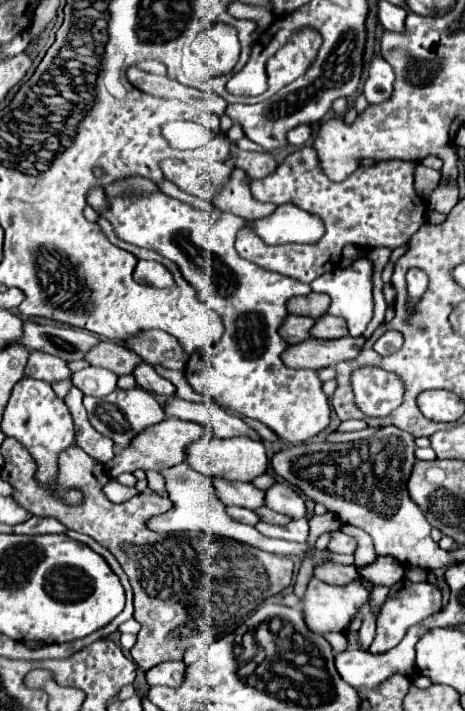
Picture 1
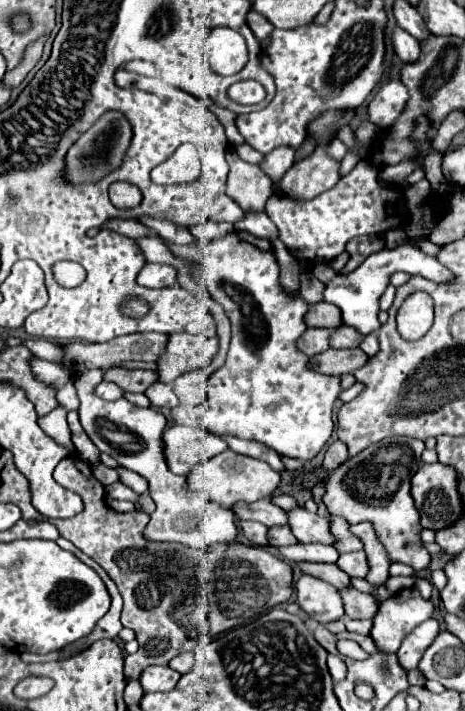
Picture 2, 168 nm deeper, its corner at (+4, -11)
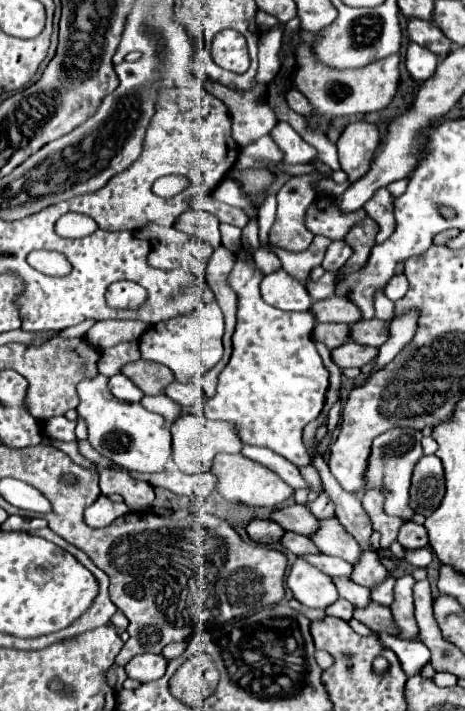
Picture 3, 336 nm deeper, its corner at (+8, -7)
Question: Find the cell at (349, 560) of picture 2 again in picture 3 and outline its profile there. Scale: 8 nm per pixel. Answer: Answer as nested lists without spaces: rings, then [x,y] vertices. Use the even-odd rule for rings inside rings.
[[[363,551],[361,561],[353,569],[353,581],[367,589],[373,589],[375,585],[383,583],[385,577],[387,577],[387,569],[379,563],[377,555],[371,551]]]

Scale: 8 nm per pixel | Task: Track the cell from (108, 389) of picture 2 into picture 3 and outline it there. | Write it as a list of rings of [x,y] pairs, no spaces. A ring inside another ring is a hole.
[[[121,373],[109,379],[109,389],[121,401],[141,401],[143,399],[143,391],[139,391],[139,387],[135,387],[135,383],[131,383],[131,379],[125,379],[125,375]]]

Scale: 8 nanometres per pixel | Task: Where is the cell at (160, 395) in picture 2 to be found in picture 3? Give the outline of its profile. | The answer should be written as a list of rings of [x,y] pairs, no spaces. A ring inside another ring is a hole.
[[[175,381],[165,389],[165,395],[183,407],[191,407],[191,405],[197,407],[197,405],[203,405],[207,401],[205,391],[199,385],[191,385],[191,383],[183,385],[183,383]]]

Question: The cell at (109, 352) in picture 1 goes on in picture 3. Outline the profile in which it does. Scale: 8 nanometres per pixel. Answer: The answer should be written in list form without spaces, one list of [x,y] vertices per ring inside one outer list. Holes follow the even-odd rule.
[[[145,359],[127,363],[121,373],[127,375],[145,395],[161,395],[163,387],[167,387],[175,381],[175,375],[171,369],[167,369],[165,365],[159,365],[159,363],[145,361]]]

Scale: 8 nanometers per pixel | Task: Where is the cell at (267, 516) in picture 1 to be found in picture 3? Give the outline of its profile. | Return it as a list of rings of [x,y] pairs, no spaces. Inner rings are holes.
[[[285,533],[281,539],[281,545],[293,551],[295,555],[309,555],[309,553],[319,553],[319,549],[313,545],[311,539],[297,535],[297,533]]]

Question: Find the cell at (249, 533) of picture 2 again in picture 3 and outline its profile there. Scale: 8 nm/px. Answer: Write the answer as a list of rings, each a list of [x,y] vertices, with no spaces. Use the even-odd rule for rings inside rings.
[[[253,519],[247,525],[247,533],[255,543],[275,543],[281,541],[285,535],[285,529],[279,523],[273,523],[271,519]]]

